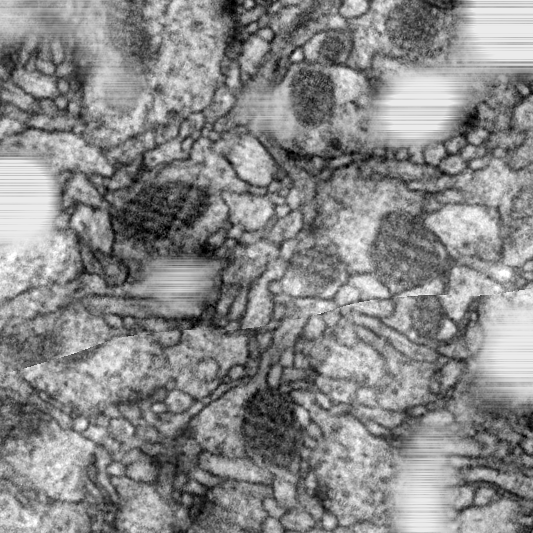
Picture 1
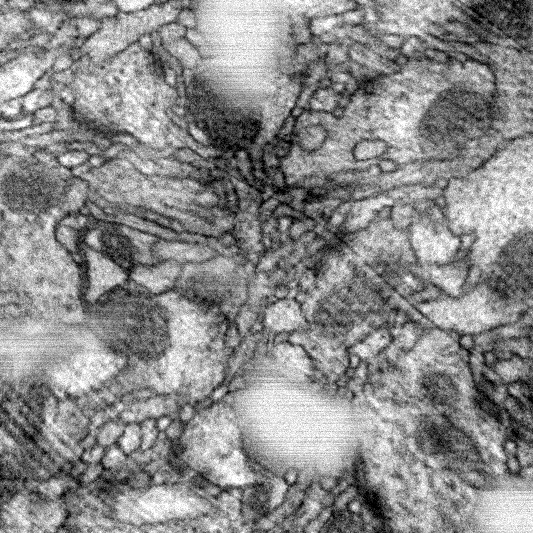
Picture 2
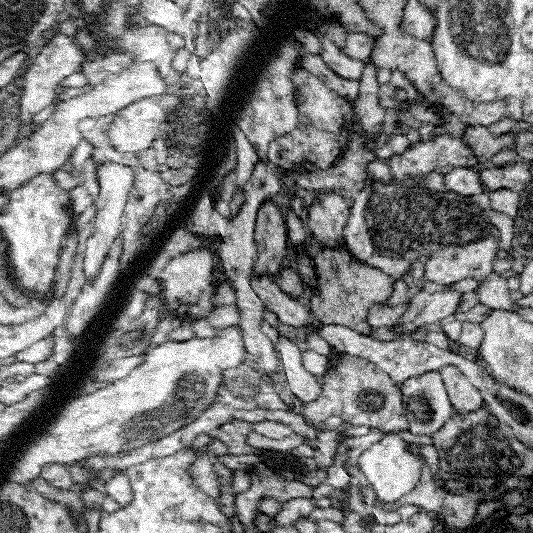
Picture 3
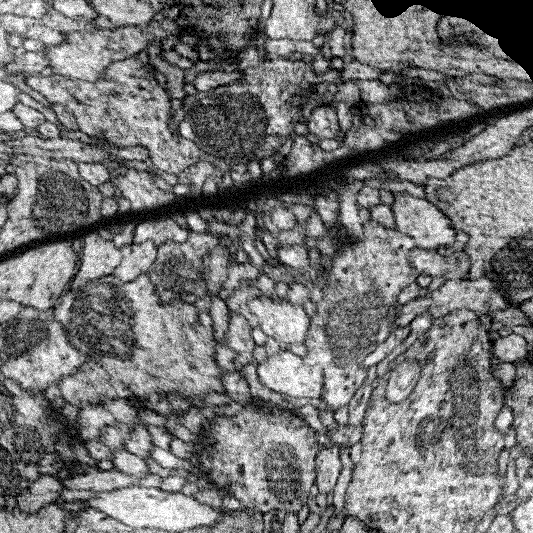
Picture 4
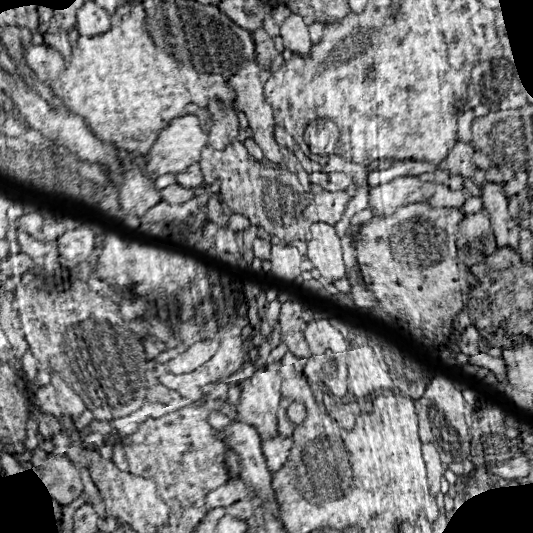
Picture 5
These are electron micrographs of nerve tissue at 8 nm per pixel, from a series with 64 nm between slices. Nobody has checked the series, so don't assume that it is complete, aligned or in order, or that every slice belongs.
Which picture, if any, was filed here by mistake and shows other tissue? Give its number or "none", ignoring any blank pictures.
3

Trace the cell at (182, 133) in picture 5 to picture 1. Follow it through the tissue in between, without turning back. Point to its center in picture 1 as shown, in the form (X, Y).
(93, 225)

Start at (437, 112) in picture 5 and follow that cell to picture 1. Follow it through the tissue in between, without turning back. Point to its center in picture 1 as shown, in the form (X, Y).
(148, 52)

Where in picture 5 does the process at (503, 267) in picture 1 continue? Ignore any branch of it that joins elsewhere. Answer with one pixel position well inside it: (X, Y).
(434, 469)

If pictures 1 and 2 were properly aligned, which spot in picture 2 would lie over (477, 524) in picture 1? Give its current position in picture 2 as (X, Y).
(14, 81)

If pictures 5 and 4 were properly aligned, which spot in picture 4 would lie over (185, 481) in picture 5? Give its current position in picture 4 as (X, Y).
(88, 103)

